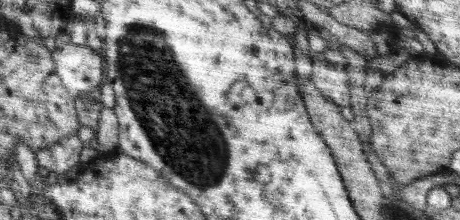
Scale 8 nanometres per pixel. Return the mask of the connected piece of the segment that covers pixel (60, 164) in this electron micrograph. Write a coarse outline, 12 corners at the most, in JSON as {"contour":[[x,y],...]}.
{"contour":[[77,133],[36,150],[38,166],[65,173],[79,162]]}

